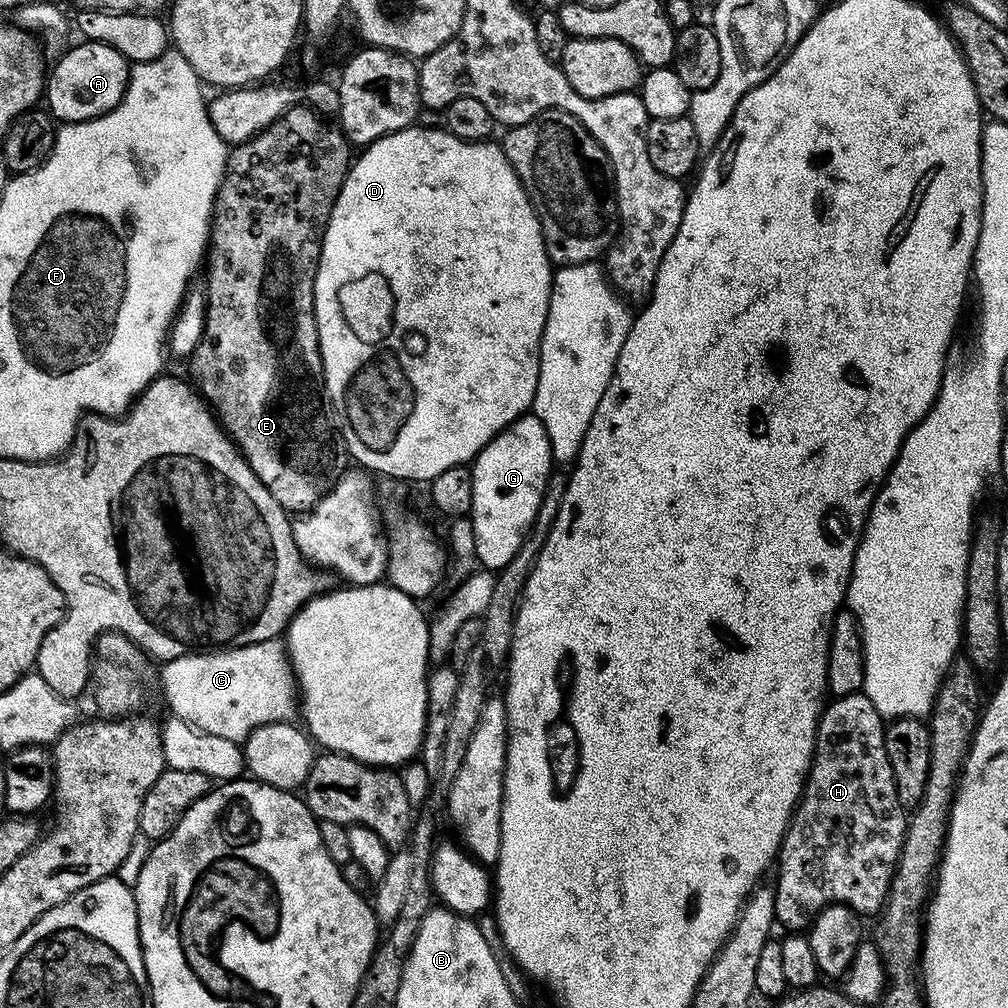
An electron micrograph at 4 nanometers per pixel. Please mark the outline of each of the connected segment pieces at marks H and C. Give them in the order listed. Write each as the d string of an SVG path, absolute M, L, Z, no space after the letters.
M863 691L855 692L849 696L837 696L820 713L820 721L816 727L816 749L812 755L812 771L808 774L808 781L804 784L804 793L800 795L800 803L797 804L792 814L792 821L784 835L784 841L780 844L778 853L778 867L776 872L776 884L774 883L774 914L776 924L788 929L789 933L800 934L805 931L815 920L816 915L831 904L844 904L847 908L853 908L857 914L864 912L879 913L888 899L888 891L892 885L892 875L896 873L896 863L902 850L904 835L908 829L906 809L898 798L898 790L894 786L894 774L890 770L890 758L886 758L886 746L884 745L884 729L886 721L884 717L874 710L874 702L864 695Z
M279 639L267 640L266 642L258 642L257 644L247 644L241 648L230 648L227 650L216 650L211 652L202 652L199 654L189 654L179 656L173 660L167 661L163 665L164 674L160 680L164 683L164 694L168 698L168 704L172 707L171 715L177 720L184 720L191 724L193 728L209 732L210 734L218 734L218 738L230 738L237 742L247 740L248 733L254 731L258 726L266 726L267 724L283 724L293 719L292 715L298 712L298 685L292 670L292 665L288 659L285 645Z

